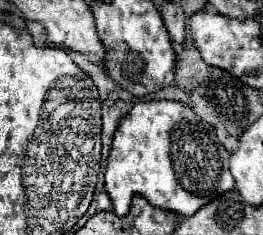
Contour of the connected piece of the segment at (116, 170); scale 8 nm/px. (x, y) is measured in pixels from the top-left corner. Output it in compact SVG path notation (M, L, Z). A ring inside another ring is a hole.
M178 100L138 102L120 118L114 132L105 172L105 191L118 216L126 216L134 194L144 196L152 206L162 210L172 210L182 216L194 214L210 198L234 188L228 156L212 126L200 120L186 104Z

